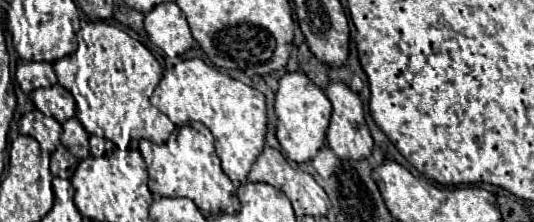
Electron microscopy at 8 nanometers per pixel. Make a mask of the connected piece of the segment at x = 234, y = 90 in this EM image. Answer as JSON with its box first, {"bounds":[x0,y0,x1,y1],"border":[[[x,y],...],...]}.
{"bounds":[151,59,269,185],"border":[[[189,59],[165,71],[161,83],[151,95],[151,103],[175,125],[183,125],[187,121],[203,123],[215,137],[215,149],[225,175],[235,185],[247,181],[249,169],[263,151],[267,135],[269,121],[263,93],[237,79],[231,79],[225,73],[219,73],[217,69],[205,65],[201,59]]]}

